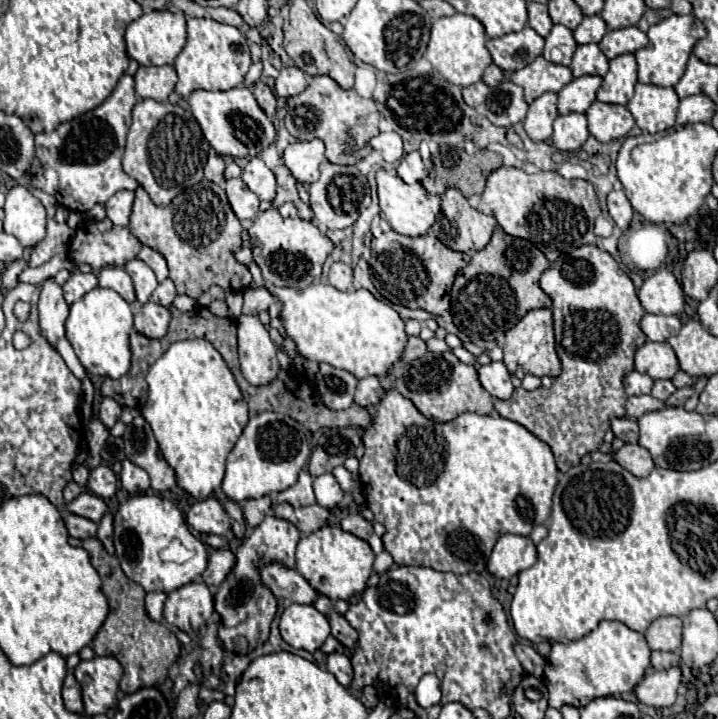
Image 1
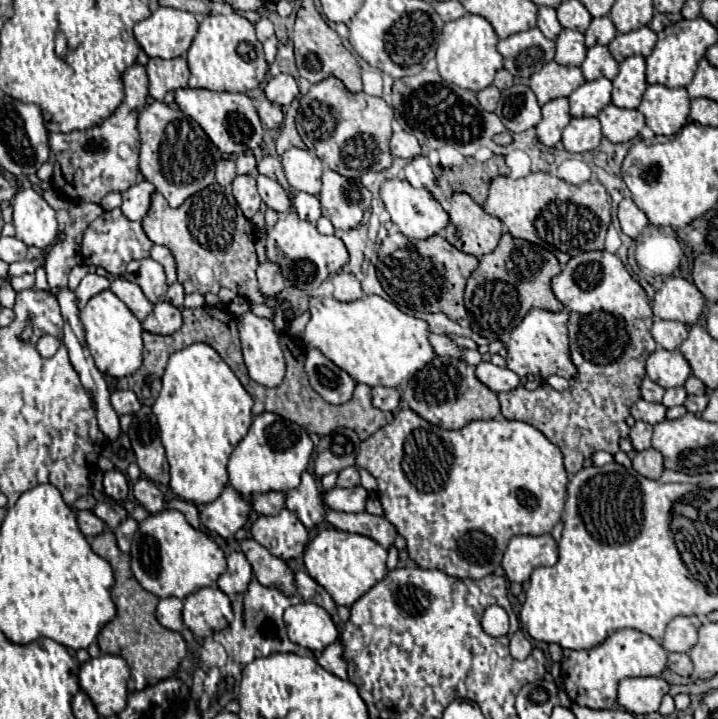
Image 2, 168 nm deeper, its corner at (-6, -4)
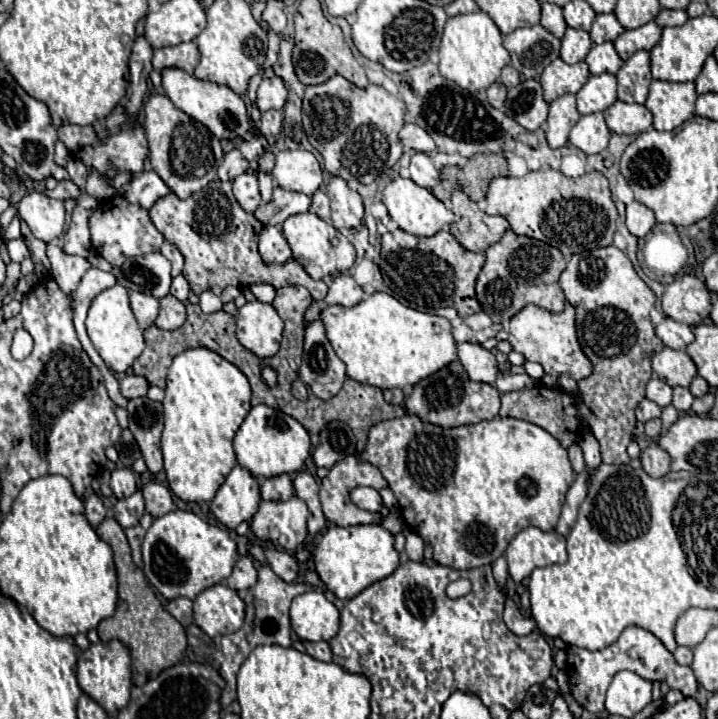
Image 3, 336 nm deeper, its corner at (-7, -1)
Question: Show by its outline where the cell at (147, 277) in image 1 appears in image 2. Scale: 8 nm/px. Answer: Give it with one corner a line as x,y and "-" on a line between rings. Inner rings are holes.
146,258
146,260
130,262
126,266
124,278
134,282
134,284
138,284
150,302
156,304
156,302
164,300
168,284
166,284
164,268
156,260

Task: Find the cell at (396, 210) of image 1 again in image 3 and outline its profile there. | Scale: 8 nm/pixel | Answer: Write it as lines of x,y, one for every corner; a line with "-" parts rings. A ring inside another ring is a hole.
403,177
393,179
393,181
383,189
383,203
387,205
391,219
393,219
403,231
407,231
407,233
411,233
411,235
431,237
431,235
435,235
437,231
443,229
449,230
451,223
455,221
453,211
447,209
429,189
423,189
423,187
415,185
411,179
403,179

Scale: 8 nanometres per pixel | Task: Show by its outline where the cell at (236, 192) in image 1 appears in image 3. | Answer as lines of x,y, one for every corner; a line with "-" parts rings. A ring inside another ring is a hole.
243,173
233,181
233,193
235,199
239,201
239,205
247,211
247,213
255,213
255,209
261,203
261,195
259,195
259,183
257,183
257,175
255,173

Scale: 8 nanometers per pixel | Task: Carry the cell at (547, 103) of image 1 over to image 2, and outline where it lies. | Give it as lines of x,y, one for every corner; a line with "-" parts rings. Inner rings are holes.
556,98
542,106
542,122
536,126
538,138
544,146
554,148
562,140
562,130
572,120
568,98

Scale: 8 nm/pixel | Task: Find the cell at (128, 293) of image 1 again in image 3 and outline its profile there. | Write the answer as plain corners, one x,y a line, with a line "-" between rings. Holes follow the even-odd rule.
129,291
129,299
131,299
131,309
135,313
139,327
141,329
151,327
159,313
159,301
155,297
139,293
139,291

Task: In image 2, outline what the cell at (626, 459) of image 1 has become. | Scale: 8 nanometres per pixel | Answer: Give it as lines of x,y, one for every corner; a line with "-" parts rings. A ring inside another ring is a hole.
648,448
648,450
642,450
642,452
636,452
634,456
634,470
650,480
658,480
662,470
664,470
664,464
662,464
662,454
654,448

